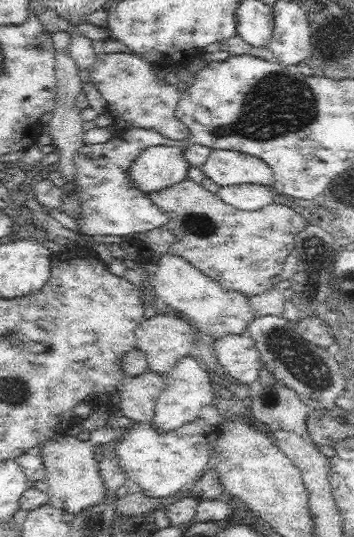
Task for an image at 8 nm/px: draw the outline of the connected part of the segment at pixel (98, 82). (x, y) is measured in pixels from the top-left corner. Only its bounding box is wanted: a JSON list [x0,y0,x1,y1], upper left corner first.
[89,51,189,141]

